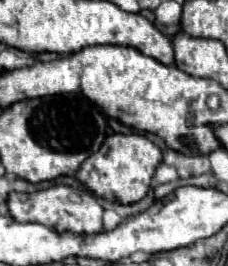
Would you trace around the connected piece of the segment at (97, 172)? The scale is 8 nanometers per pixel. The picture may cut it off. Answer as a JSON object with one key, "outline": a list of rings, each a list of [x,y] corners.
{"outline":[[[114,133],[106,137],[98,153],[90,155],[90,159],[82,163],[82,167],[76,171],[76,177],[84,183],[88,191],[92,191],[98,197],[118,203],[136,203],[144,199],[152,189],[152,177],[160,167],[160,163],[162,151],[158,151],[158,147],[144,135]]]}

